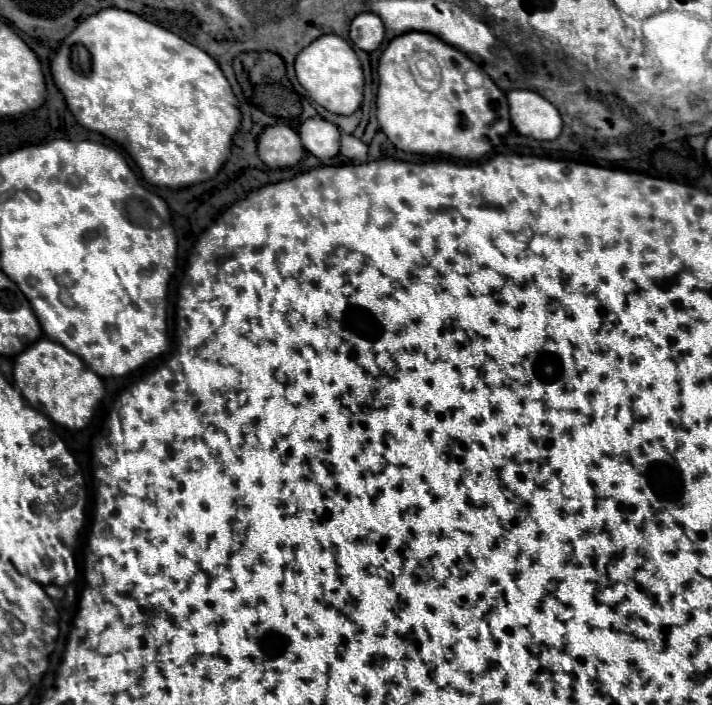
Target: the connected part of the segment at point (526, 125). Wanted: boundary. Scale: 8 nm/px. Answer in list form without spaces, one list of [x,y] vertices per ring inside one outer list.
[[[532,90],[508,92],[512,126],[526,138],[554,140],[562,132],[562,118],[556,106]]]

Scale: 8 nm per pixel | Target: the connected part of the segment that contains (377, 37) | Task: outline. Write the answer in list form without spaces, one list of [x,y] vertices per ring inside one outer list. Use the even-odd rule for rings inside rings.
[[[372,12],[358,14],[350,26],[350,38],[356,48],[364,52],[374,52],[384,40],[384,24]]]

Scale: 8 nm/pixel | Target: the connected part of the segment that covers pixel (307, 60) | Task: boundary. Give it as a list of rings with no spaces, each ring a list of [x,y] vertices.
[[[336,34],[320,36],[296,56],[296,78],[306,90],[306,94],[328,112],[350,116],[362,104],[364,74],[360,60],[350,48],[350,44]]]

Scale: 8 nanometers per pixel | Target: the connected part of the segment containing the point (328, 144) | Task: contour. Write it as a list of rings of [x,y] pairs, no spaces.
[[[310,118],[302,122],[298,133],[305,150],[320,160],[334,158],[340,150],[340,130],[324,118]]]

